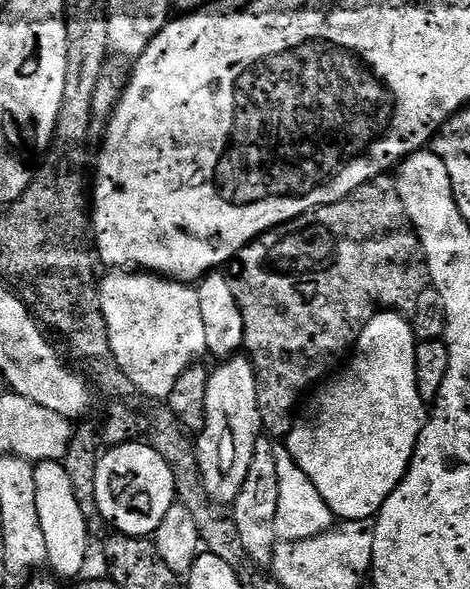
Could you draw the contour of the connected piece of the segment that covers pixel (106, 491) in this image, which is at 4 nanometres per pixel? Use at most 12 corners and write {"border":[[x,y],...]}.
{"border":[[154,445],[112,446],[97,468],[104,523],[154,535],[176,505]]}

